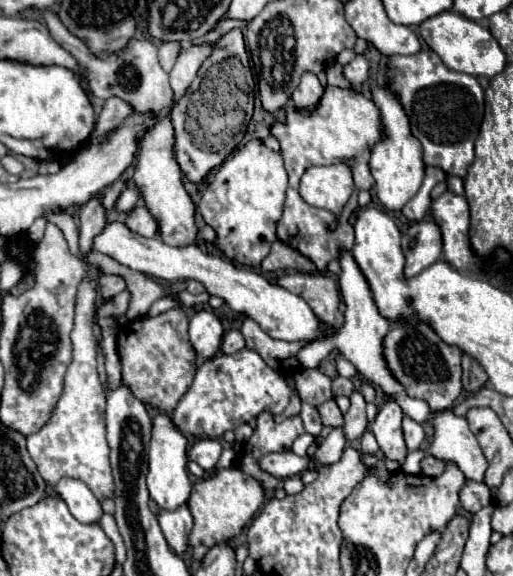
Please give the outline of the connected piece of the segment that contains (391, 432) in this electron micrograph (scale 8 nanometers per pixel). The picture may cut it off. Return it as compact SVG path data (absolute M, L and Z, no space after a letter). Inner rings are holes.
M389 399L389 401L383 403L375 421L371 423L371 431L377 439L383 455L391 461L397 461L399 465L405 463L405 457L409 453L409 449L403 441L401 419L403 419L401 407L393 399Z

